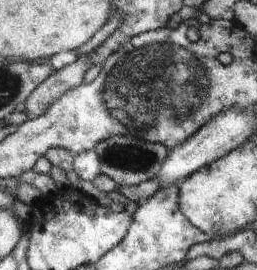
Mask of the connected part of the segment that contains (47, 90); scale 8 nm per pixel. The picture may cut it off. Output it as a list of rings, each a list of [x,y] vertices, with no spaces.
[[[78,59],[75,63],[51,73],[24,102],[26,107],[24,113],[27,115],[27,119],[35,119],[43,115],[51,107],[51,103],[59,99],[60,95],[81,85],[87,69],[89,69],[89,65]]]

